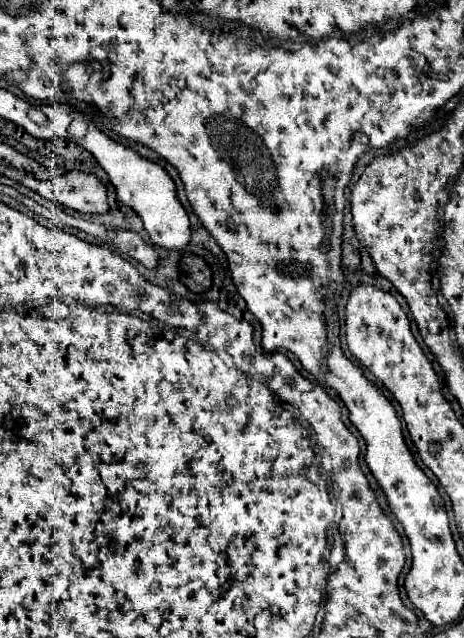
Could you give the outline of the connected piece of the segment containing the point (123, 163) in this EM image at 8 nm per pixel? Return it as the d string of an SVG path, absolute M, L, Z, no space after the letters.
M89 126L87 134L83 138L79 138L77 144L81 144L87 152L91 152L97 158L101 168L109 174L109 180L115 186L119 200L141 216L145 230L153 244L167 248L167 250L179 250L179 252L187 250L189 240L191 240L189 216L187 216L185 208L181 206L181 202L177 200L175 184L173 184L171 176L159 164L141 158L131 148L111 140L95 126Z

